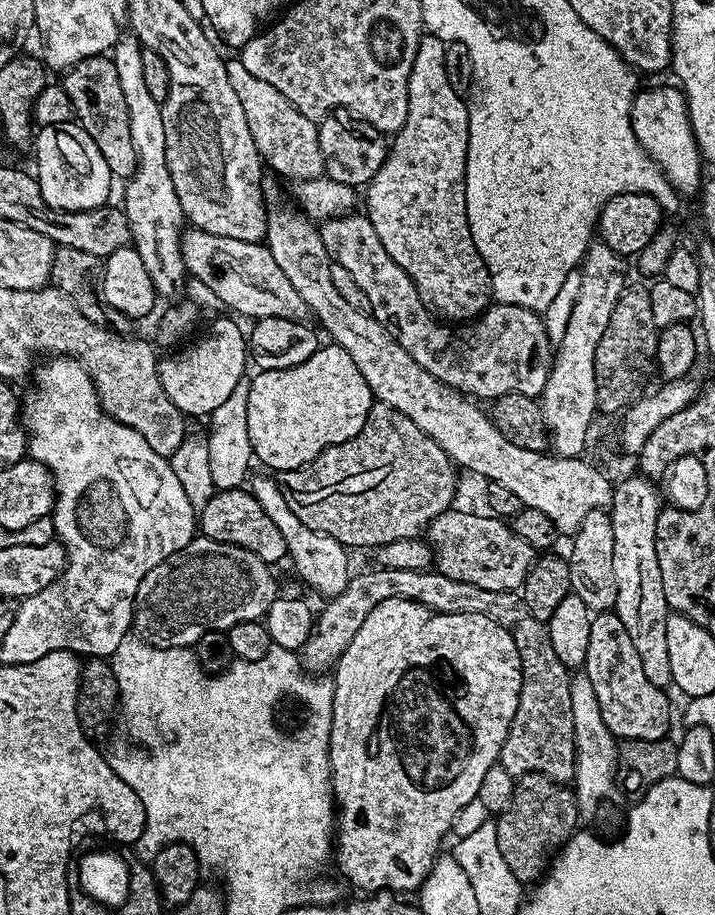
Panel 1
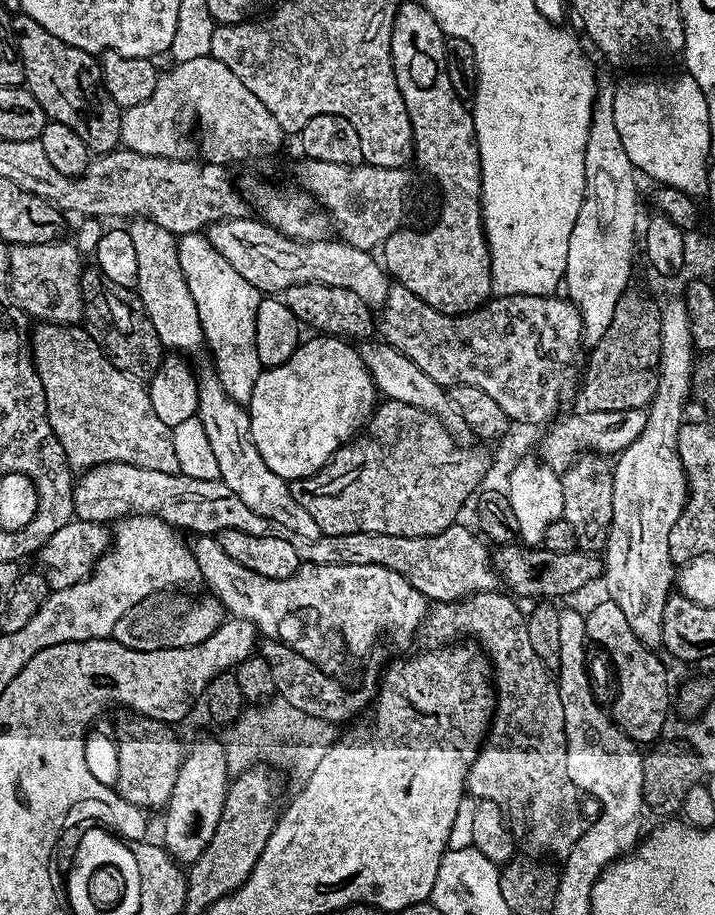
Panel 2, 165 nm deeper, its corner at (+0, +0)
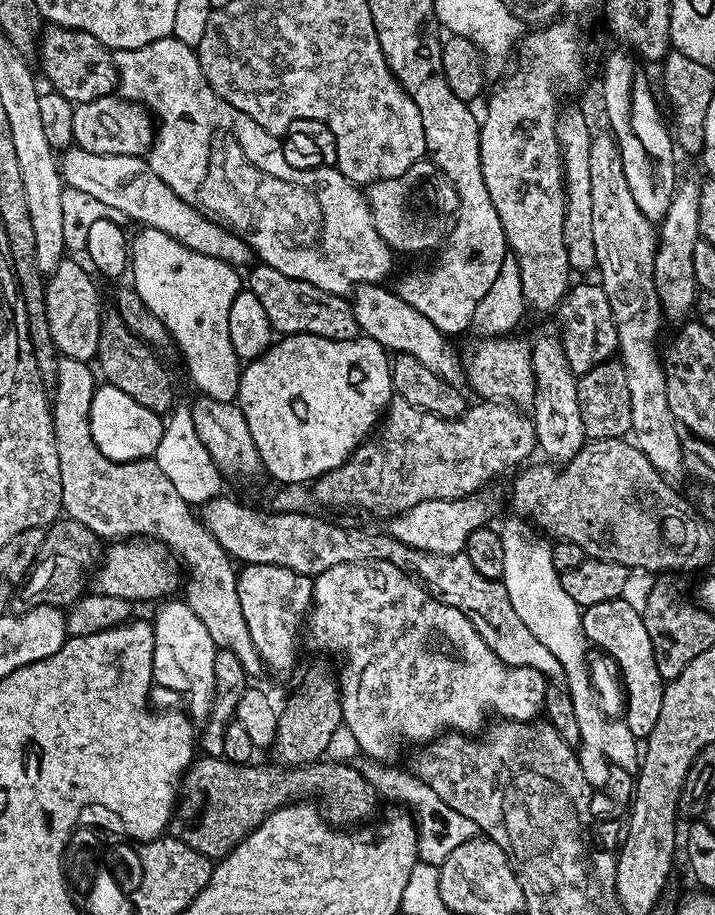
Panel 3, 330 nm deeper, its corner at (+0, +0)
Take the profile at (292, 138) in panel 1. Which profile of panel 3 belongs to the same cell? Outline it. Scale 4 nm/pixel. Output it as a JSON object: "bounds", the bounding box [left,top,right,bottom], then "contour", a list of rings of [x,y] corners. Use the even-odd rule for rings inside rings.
{"bounds":[73,96,155,155],"contour":[[[103,96],[74,106],[73,143],[92,154],[145,155],[155,139],[155,127],[151,116],[141,104],[118,96]]]}

